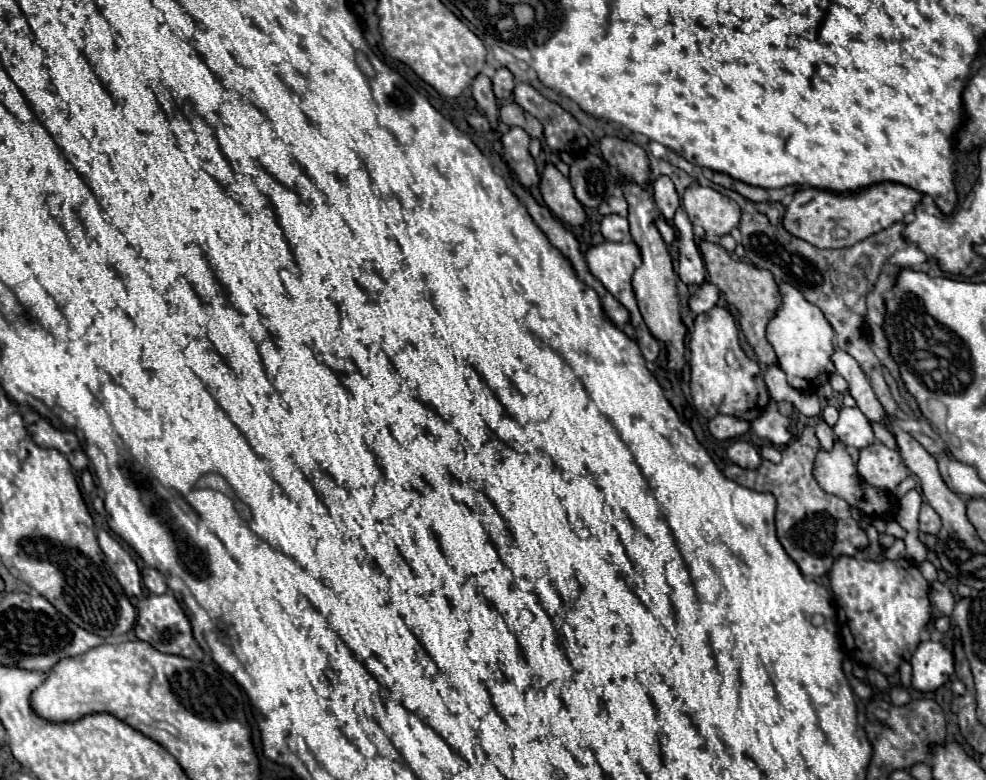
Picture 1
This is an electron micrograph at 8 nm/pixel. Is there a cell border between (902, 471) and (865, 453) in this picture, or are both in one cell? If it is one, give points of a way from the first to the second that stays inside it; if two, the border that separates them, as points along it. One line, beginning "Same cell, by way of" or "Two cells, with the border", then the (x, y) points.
Same cell, by way of (883, 478)

